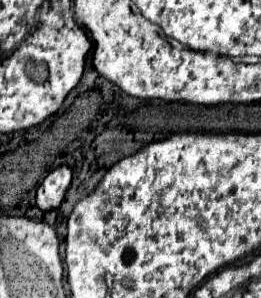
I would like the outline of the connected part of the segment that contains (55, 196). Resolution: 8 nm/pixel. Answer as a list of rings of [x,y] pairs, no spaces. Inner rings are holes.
[[[60,165],[56,167],[54,171],[50,171],[46,175],[46,179],[40,183],[38,187],[38,195],[36,195],[36,205],[42,209],[42,211],[50,211],[50,209],[56,209],[68,187],[70,187],[70,181],[72,181],[72,169],[68,165]]]

